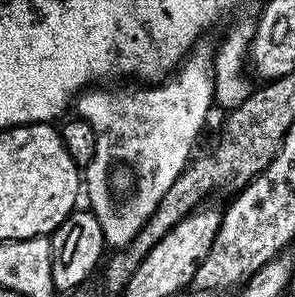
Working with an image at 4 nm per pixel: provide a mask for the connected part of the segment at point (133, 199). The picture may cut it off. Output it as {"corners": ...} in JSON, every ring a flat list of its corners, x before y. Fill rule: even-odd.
{"corners":[[202,39,197,42,196,45,193,46,192,49,189,50,188,57,185,58,184,61,181,62,179,68,170,76,168,79,162,80,160,83,145,83,142,84,140,87,142,89,97,89,101,87,89,87,86,88,83,92,79,93,75,99,73,109,76,110,76,116,80,118,82,121,86,121,87,123,91,123,91,127,95,127,95,131,97,132,97,150,95,151,95,159,91,159,91,163,87,166,84,166,83,169,83,189,84,192,87,194,89,193,89,205,88,208,93,212,93,214,99,219,99,227,103,227,103,235,105,236,105,243,106,246,112,247,114,250,124,249,127,243,131,243,131,239,140,231,141,228,145,226,147,223,147,219,151,219,151,215,156,209,159,207,159,203,163,199,163,195,167,195,167,191,171,187,171,183,175,183,175,179,185,170,186,165,189,164,191,158,194,156,195,148,193,149,193,144,197,141,197,136,201,133,201,128,205,125,205,120,209,117,209,108,214,108,215,105,215,98,213,95,213,62,215,60,215,49,214,46,211,44,208,45,208,40]]}

